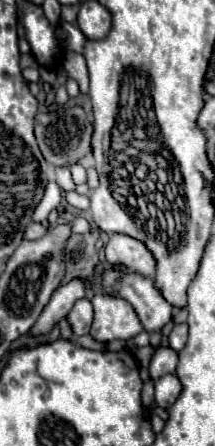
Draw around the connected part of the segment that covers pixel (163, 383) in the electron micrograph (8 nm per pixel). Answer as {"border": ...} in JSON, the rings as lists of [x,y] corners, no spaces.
{"border":[[[165,375],[163,379],[155,381],[155,403],[163,409],[169,409],[181,395],[183,385],[177,375]]]}

